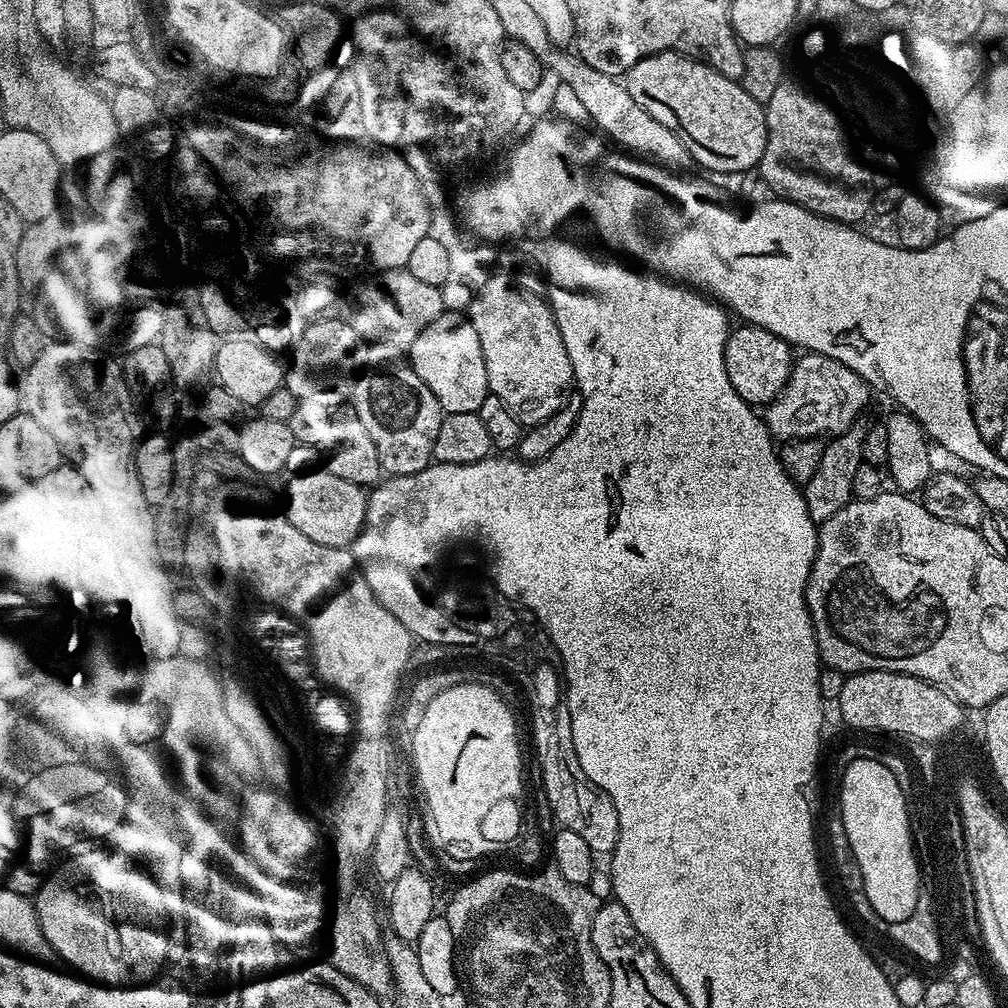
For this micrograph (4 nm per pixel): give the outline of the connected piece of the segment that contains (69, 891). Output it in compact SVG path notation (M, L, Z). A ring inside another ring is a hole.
M98 846L89 847L92 848L89 852L80 852L73 860L66 861L49 880L41 883L34 903L42 934L53 953L69 969L97 984L135 986L155 981L160 967L168 960L167 934L156 928L152 920L116 920L116 916L158 915L165 891L156 883L155 876L143 867L136 868L137 861L133 857L119 850L107 852L104 848L94 847Z

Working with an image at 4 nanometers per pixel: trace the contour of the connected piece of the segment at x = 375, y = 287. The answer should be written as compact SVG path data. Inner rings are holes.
M407 267L385 271L377 284L368 284L356 296L357 308L350 315L350 323L354 330L366 342L376 344L393 344L400 350L407 350L420 334L436 318L446 310L444 292L441 289L429 286L414 278Z

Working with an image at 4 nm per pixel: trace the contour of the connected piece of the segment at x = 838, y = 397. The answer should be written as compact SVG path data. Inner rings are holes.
M810 352L801 357L793 363L784 389L763 409L762 419L769 436L780 442L791 442L831 438L848 431L868 404L868 383L850 370L850 366L842 366L842 362L829 356Z

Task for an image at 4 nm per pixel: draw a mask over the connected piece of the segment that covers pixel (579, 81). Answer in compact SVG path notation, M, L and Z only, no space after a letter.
M567 58L561 64L552 64L552 68L557 81L572 91L573 98L584 107L585 114L601 128L599 131L609 141L612 139L614 143L621 144L616 146L664 168L688 170L691 169L688 167L693 167L694 161L690 150L686 150L686 142L682 142L682 138L678 138L674 130L662 126L658 118L650 118L650 114L646 114L646 110L642 110L642 106L634 102L627 87L617 77L602 74L594 70L590 62L579 58Z

